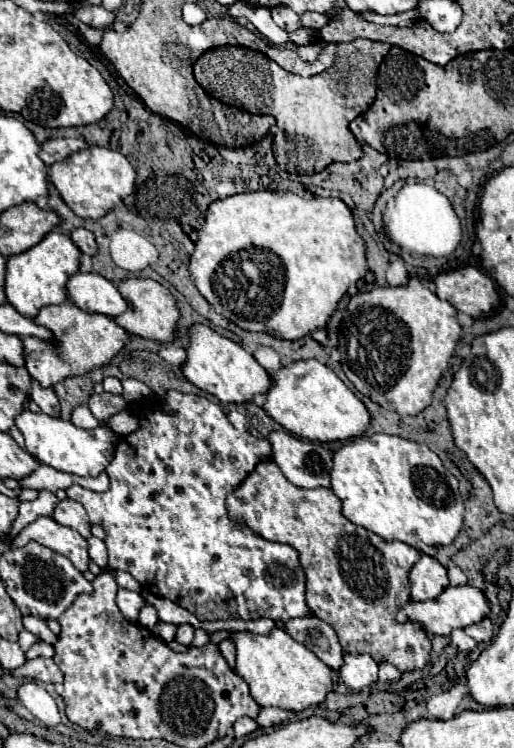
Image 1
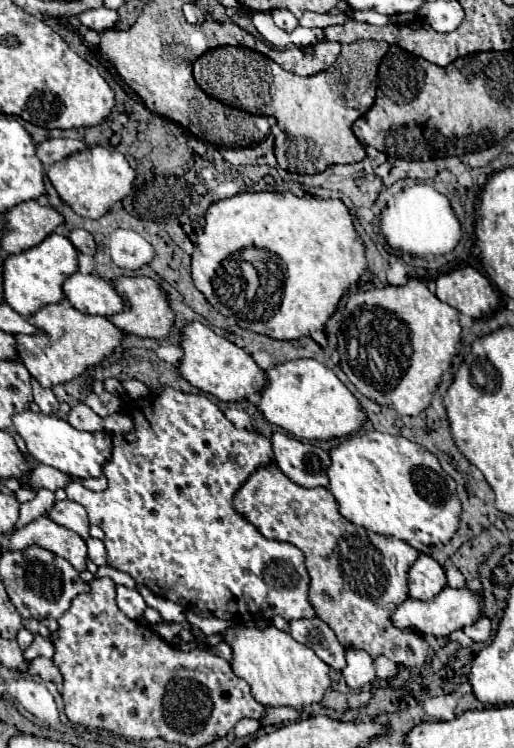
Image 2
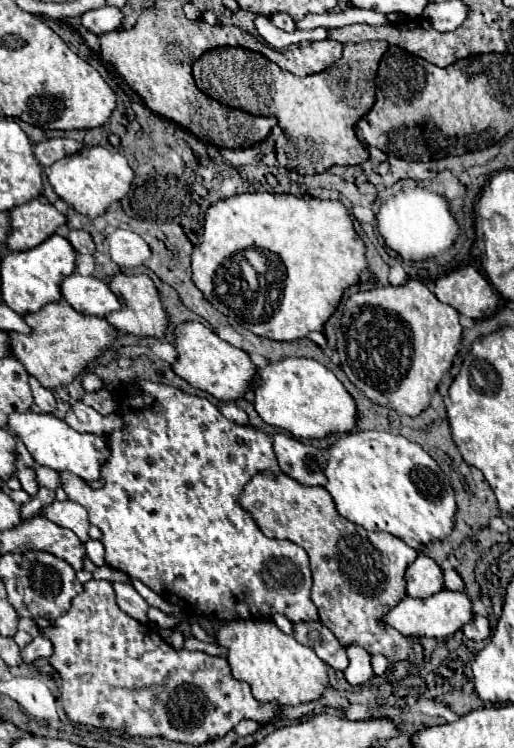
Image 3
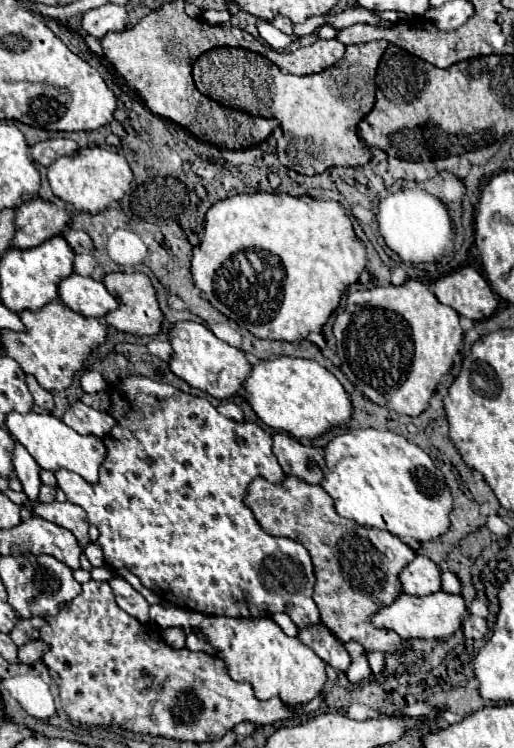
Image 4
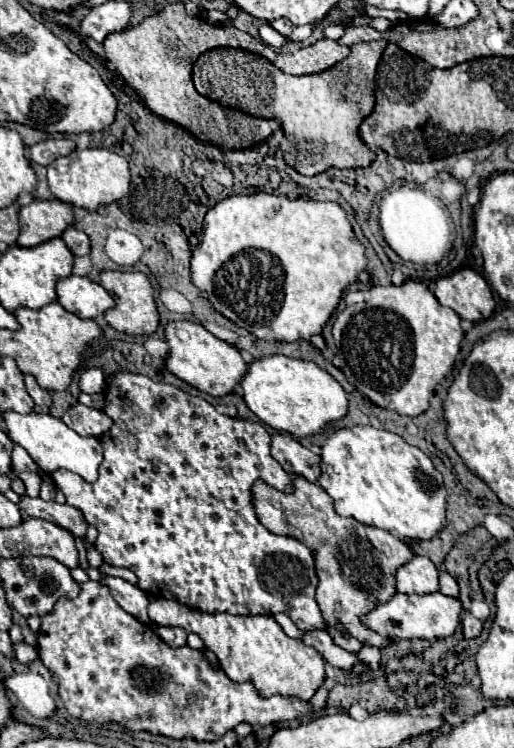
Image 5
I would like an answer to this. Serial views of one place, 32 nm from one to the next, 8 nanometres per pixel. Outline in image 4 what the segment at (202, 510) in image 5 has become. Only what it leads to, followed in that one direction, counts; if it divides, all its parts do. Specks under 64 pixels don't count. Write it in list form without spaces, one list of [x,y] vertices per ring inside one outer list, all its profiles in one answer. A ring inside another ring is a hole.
[[[130,376],[124,380],[118,380],[116,386],[112,386],[110,390],[110,400],[112,400],[112,416],[118,420],[118,426],[114,426],[106,436],[104,436],[104,444],[106,444],[106,460],[100,468],[100,480],[98,484],[88,484],[82,476],[68,472],[68,470],[58,470],[56,478],[58,478],[58,486],[64,490],[66,498],[72,504],[78,504],[86,510],[88,514],[88,522],[94,524],[100,530],[100,546],[104,550],[104,560],[108,566],[114,568],[126,568],[130,570],[134,576],[140,578],[140,582],[150,588],[152,592],[156,592],[158,596],[162,596],[166,602],[178,604],[180,608],[188,608],[192,612],[200,612],[204,616],[230,616],[230,618],[270,618],[276,612],[284,612],[290,616],[290,620],[296,626],[308,626],[308,624],[318,624],[320,622],[320,614],[318,614],[318,606],[312,600],[312,588],[314,588],[314,572],[312,572],[312,560],[308,550],[290,540],[290,538],[274,538],[268,536],[260,524],[256,522],[254,514],[250,512],[250,508],[244,504],[244,496],[246,496],[246,488],[248,484],[256,478],[256,476],[264,476],[270,482],[278,484],[284,480],[284,472],[276,460],[276,456],[272,454],[272,438],[258,426],[252,422],[236,422],[230,418],[224,418],[206,398],[198,398],[198,396],[190,396],[170,384],[162,384],[162,382],[152,382],[150,378],[142,378],[142,376]]]

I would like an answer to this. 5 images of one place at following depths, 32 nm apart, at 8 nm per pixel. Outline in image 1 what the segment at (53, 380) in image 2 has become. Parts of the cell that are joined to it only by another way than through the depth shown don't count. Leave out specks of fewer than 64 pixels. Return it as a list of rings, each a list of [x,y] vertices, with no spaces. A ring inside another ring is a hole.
[[[70,300],[58,306],[42,308],[34,322],[54,332],[54,344],[40,338],[20,338],[26,350],[26,370],[30,372],[32,380],[40,382],[42,388],[58,384],[66,376],[80,376],[92,368],[106,366],[130,340],[130,334],[118,326],[112,316],[84,312]]]

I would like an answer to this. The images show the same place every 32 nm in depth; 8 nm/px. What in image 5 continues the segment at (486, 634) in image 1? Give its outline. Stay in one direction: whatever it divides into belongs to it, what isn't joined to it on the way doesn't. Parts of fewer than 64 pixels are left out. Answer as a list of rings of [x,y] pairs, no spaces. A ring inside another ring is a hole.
[[[468,612],[462,620],[462,632],[464,632],[464,638],[478,638],[482,634],[482,622]]]

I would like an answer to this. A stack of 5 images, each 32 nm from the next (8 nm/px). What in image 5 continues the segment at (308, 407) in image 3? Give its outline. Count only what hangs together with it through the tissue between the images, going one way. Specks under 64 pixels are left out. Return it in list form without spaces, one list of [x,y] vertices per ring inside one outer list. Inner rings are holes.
[[[266,356],[250,364],[242,380],[244,402],[270,428],[284,430],[296,438],[314,436],[330,422],[348,414],[348,398],[344,388],[318,364],[288,356]]]

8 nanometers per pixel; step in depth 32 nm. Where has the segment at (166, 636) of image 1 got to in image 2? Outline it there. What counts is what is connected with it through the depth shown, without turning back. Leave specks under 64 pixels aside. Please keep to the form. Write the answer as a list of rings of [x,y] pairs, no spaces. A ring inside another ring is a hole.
[[[156,624],[156,626],[154,626],[154,632],[162,632],[162,636],[166,638],[168,644],[176,638],[176,634],[178,634],[180,630],[182,630],[180,624]]]

